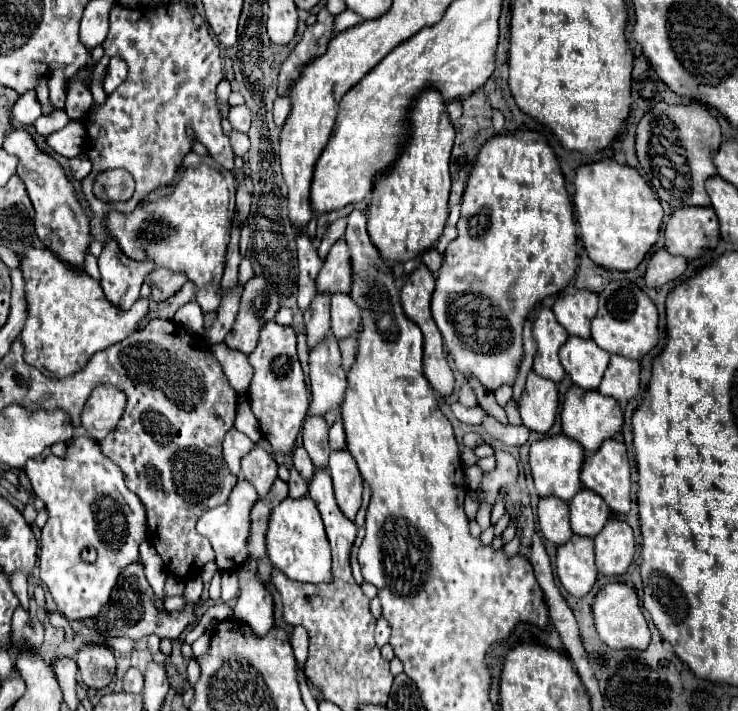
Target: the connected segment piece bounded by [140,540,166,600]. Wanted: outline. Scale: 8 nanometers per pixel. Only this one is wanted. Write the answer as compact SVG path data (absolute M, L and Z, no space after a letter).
M144 540L140 544L140 564L144 566L144 574L146 574L146 580L150 582L150 586L154 588L156 596L158 598L166 598L164 596L164 582L166 582L166 570L164 570L164 564L162 564L162 558L158 556L156 548Z

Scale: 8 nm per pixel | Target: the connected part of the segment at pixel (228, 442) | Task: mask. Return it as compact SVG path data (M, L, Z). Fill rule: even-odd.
M232 428L226 436L224 436L224 460L228 464L228 468L234 474L240 474L240 460L244 454L248 454L252 450L252 442L246 434L238 432L236 428Z

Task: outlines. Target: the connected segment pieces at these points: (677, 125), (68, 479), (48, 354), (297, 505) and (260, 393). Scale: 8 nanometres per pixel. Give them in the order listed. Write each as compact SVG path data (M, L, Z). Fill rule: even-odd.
M656 102L654 108L638 122L636 130L636 154L640 168L646 172L656 196L674 208L710 206L704 182L716 176L712 158L720 144L722 134L716 118L710 116L704 104L696 102L694 106L668 106L664 102Z
M76 438L72 444L68 444L66 458L48 456L44 460L28 460L24 470L28 472L32 488L36 496L44 500L48 512L48 520L40 538L40 580L50 590L58 610L68 620L94 618L102 604L106 604L122 568L138 562L138 544L146 538L146 510L142 508L138 496L126 488L120 468L102 456L98 444L90 438ZM84 548L96 550L96 560L92 564L82 560L80 552Z
M46 248L18 252L26 292L26 324L20 332L24 362L38 368L44 376L66 378L86 366L92 354L124 340L148 312L148 300L140 298L136 310L118 310L106 298L96 280L86 272L70 272Z
M308 496L298 500L286 498L274 508L266 534L266 546L268 546L268 558L274 564L274 568L284 572L288 578L298 582L312 582L312 584L332 580L330 544L318 508L312 504Z
M270 322L260 332L260 342L248 362L254 366L254 378L248 390L248 402L260 422L262 436L270 442L274 452L290 454L302 430L302 420L308 414L310 396L304 382L304 372L296 356L296 332L292 326Z

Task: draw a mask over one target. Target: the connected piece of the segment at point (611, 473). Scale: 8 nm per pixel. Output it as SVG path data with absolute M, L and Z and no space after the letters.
M606 440L594 454L586 454L582 464L582 484L600 494L616 514L630 512L630 466L626 448L618 440Z

